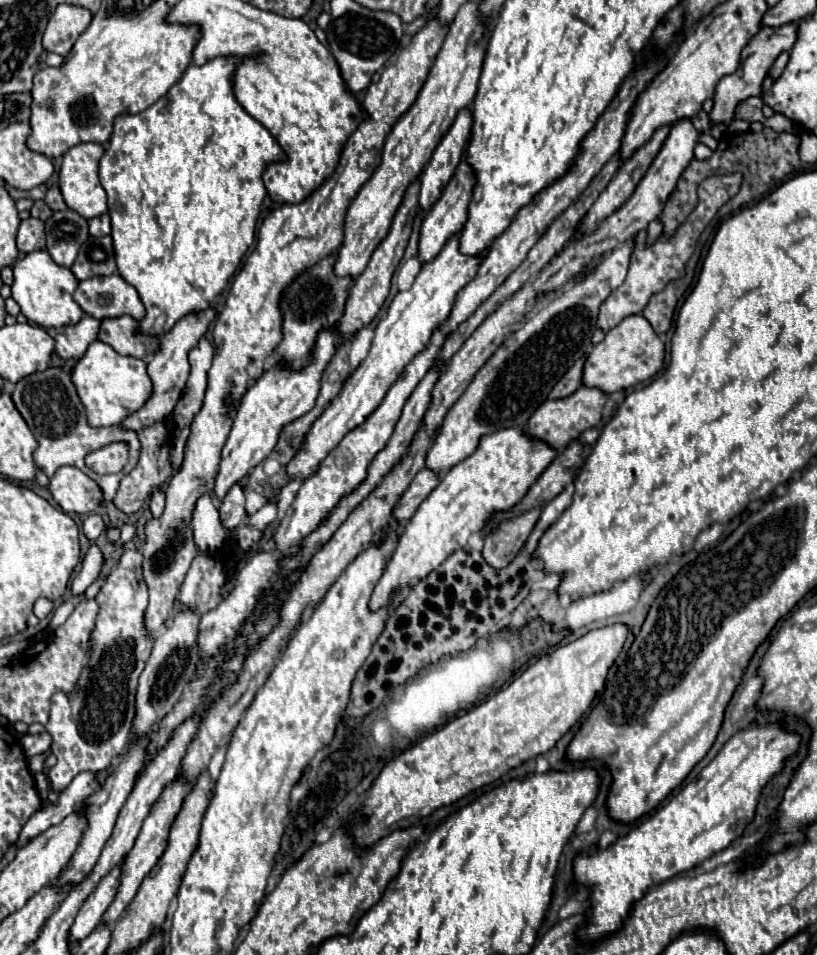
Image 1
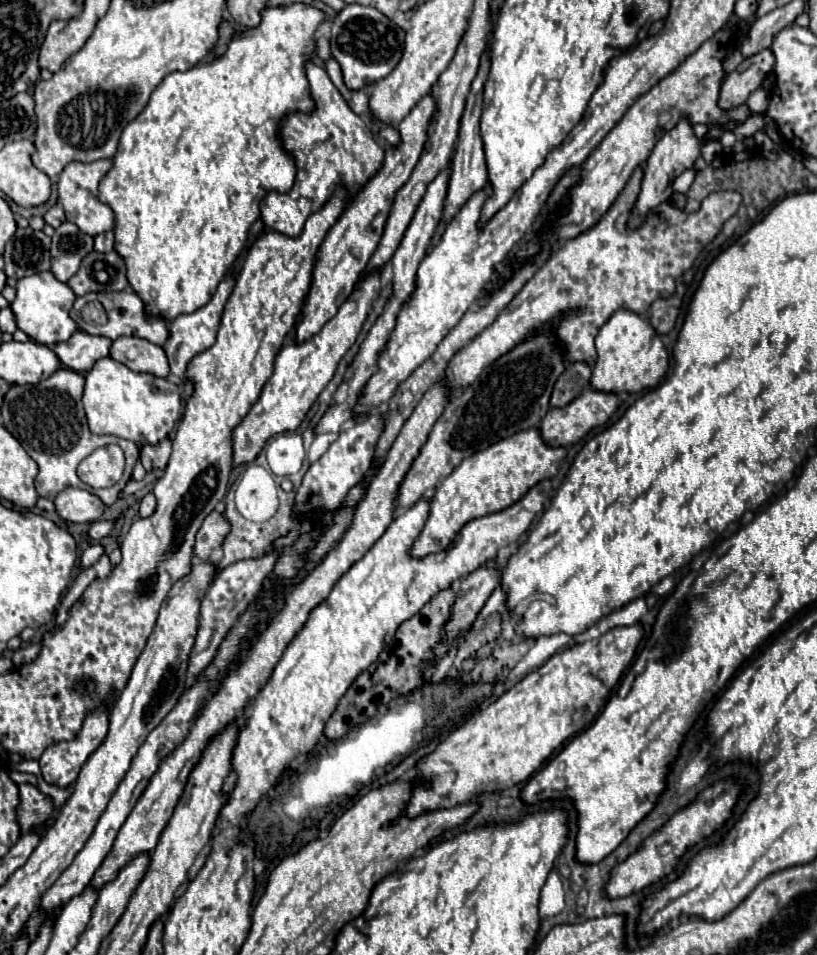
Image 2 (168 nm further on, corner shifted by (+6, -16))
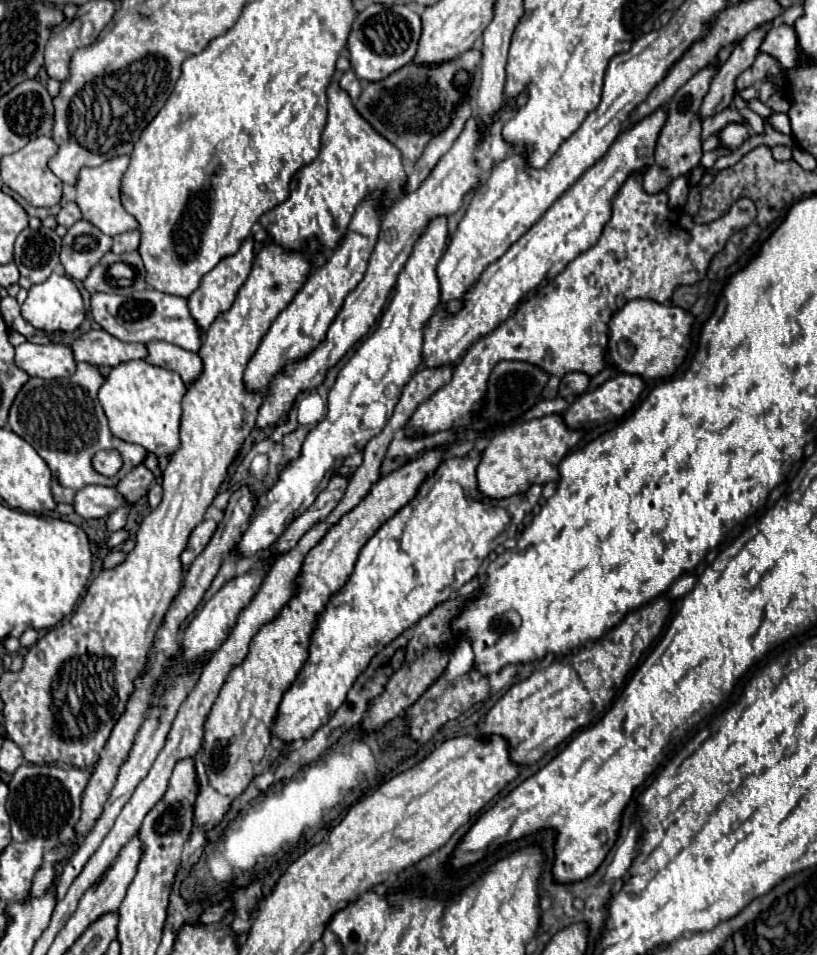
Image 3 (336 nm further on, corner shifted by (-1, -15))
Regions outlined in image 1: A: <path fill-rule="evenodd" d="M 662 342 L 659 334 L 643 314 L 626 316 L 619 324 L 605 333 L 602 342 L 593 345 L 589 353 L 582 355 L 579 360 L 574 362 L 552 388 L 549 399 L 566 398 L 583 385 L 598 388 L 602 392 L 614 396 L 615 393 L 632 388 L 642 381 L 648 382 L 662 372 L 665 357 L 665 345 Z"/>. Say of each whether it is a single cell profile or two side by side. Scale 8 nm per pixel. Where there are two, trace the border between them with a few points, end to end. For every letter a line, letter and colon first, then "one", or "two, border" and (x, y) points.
A: two, border (587, 354), (582, 369), (583, 384)

